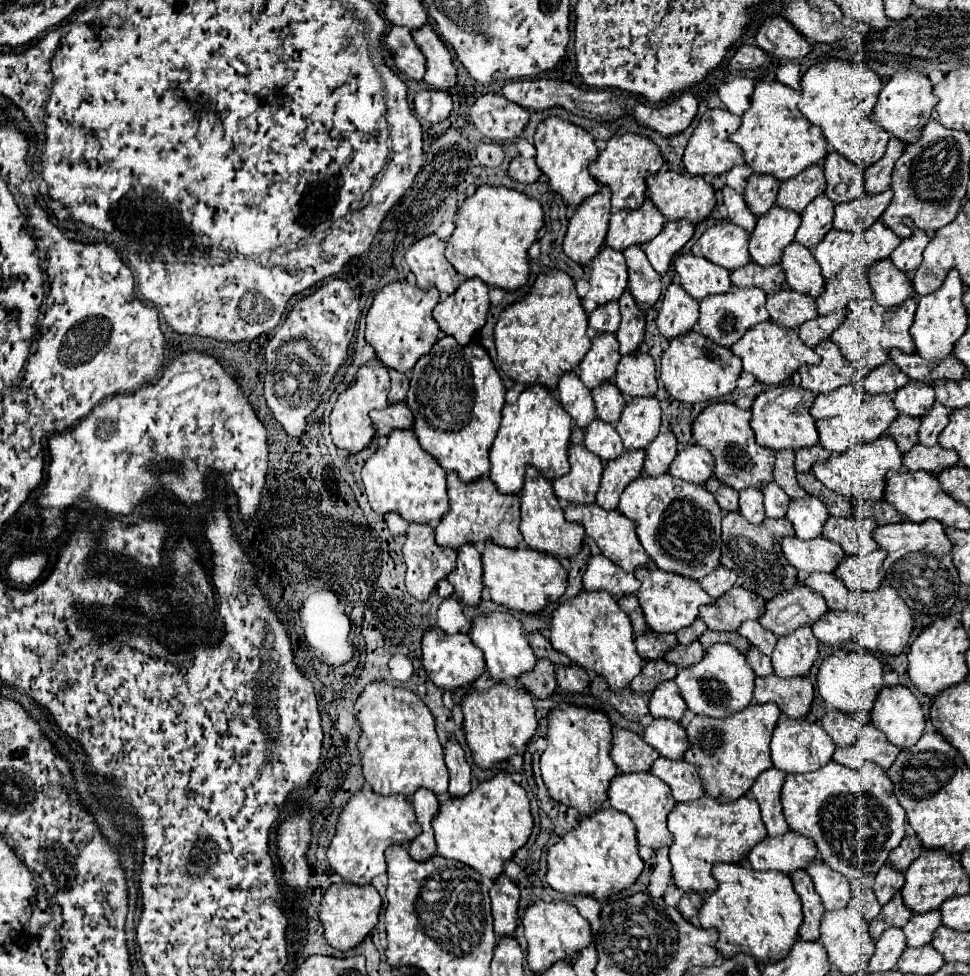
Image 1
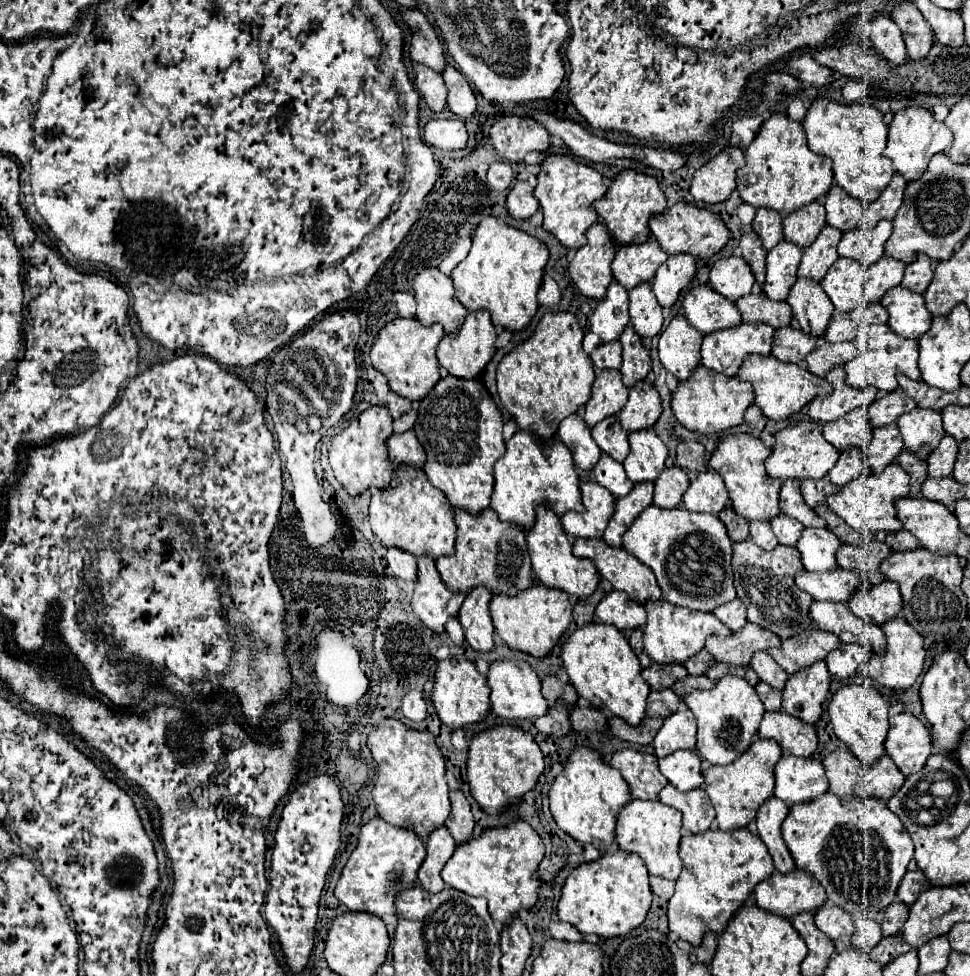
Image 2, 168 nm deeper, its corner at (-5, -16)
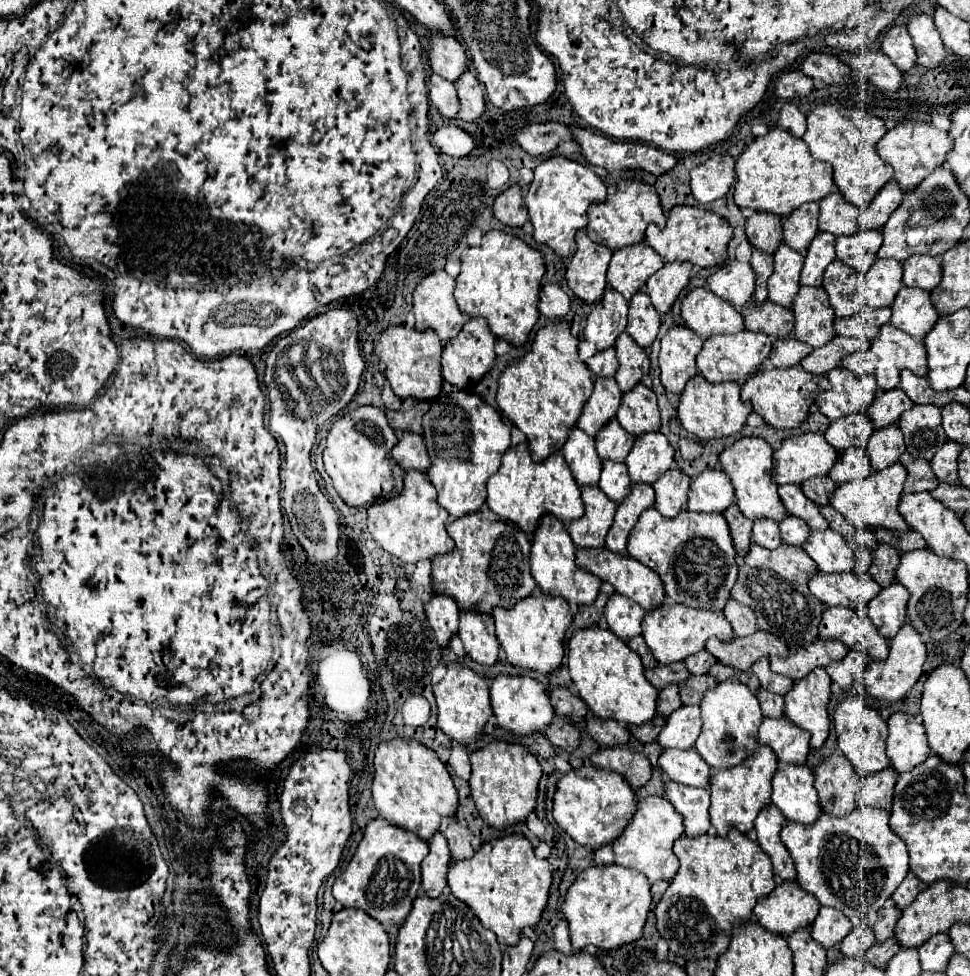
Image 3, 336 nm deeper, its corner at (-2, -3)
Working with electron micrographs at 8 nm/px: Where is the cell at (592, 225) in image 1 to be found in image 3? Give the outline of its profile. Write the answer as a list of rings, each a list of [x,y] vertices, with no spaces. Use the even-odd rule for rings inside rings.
[[[586,231],[576,233],[578,251],[570,259],[566,271],[566,283],[578,299],[592,305],[604,297],[606,291],[606,271],[612,251],[604,245],[592,243]]]

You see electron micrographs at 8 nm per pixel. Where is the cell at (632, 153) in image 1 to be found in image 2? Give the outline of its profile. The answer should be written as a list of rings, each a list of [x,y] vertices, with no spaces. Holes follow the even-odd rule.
[[[621,170],[603,198],[595,200],[593,208],[603,218],[609,234],[619,244],[639,244],[649,238],[649,218],[657,212],[665,210],[665,194],[659,188],[659,180],[641,174],[637,170]]]

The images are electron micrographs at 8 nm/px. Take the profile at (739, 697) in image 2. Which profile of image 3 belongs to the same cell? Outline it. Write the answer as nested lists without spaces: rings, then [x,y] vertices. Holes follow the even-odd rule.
[[[736,679],[718,683],[716,689],[708,691],[702,699],[702,733],[696,741],[696,751],[702,759],[714,769],[728,769],[732,765],[740,765],[748,755],[752,755],[758,747],[758,727],[762,723],[762,711],[756,695]]]

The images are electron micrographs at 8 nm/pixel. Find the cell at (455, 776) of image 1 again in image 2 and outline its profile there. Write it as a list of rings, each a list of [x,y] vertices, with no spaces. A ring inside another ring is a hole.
[[[451,790],[449,798],[451,798],[451,814],[445,820],[445,826],[455,838],[455,842],[461,844],[471,838],[473,828],[475,828],[475,818],[473,818],[467,798],[463,796],[463,790]]]

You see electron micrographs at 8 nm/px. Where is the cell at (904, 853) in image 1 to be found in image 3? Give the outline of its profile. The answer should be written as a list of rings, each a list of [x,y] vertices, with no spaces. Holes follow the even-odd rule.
[[[912,873],[900,883],[900,887],[894,891],[894,895],[892,895],[892,899],[894,899],[894,905],[898,907],[898,909],[906,909],[914,899],[916,899],[916,895],[920,893],[920,891],[924,891],[926,887],[922,887],[922,881],[920,879],[916,879]]]

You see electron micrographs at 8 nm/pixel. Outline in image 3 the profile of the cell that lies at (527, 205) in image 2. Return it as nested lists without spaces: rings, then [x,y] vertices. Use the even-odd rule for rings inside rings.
[[[518,185],[508,187],[504,193],[500,193],[494,199],[494,217],[508,227],[522,227],[528,221],[528,213],[524,207],[524,199],[522,199],[522,191]]]

